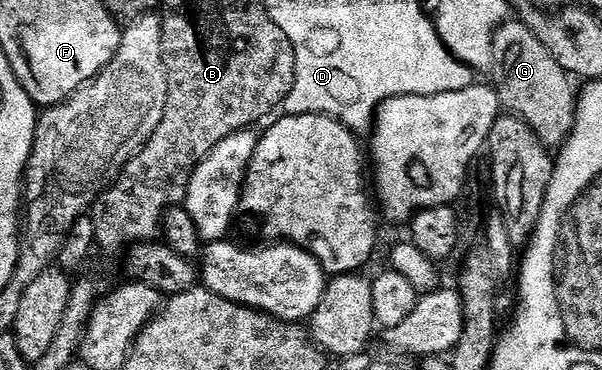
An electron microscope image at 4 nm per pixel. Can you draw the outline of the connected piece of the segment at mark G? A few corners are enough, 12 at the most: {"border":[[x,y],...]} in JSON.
{"border":[[523,20],[495,32],[501,106],[545,147],[576,122],[573,78]]}

